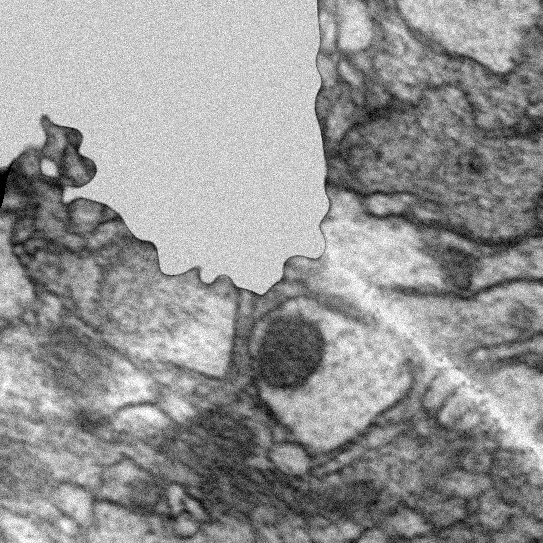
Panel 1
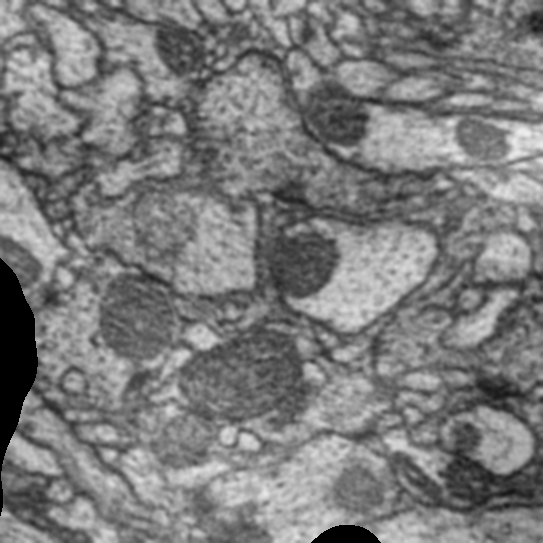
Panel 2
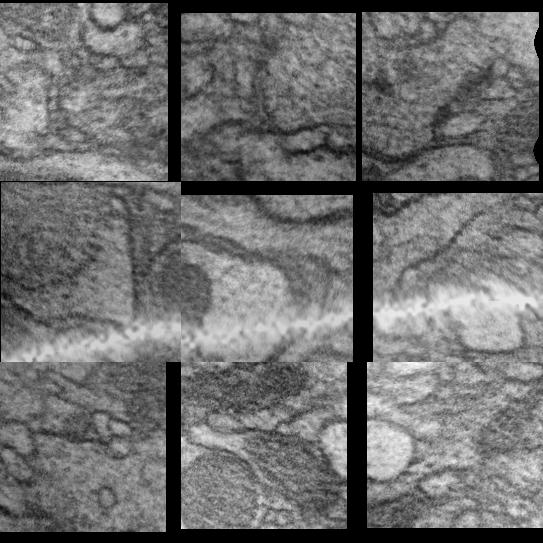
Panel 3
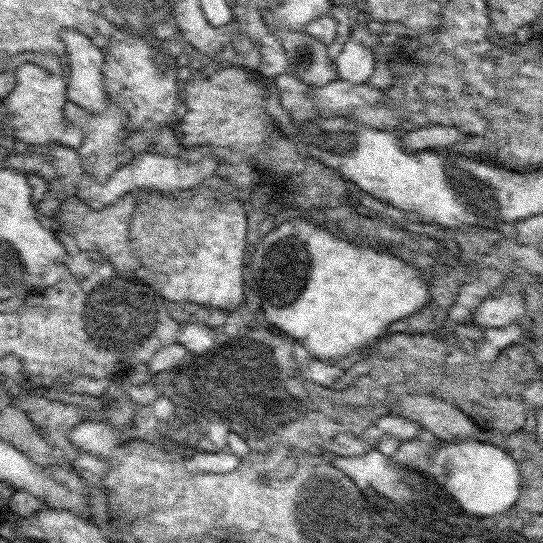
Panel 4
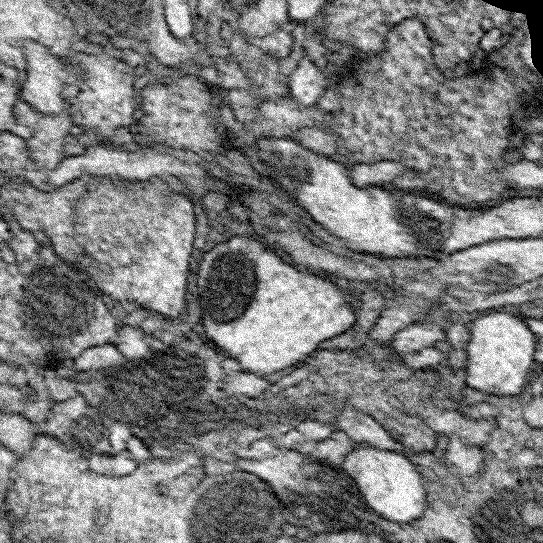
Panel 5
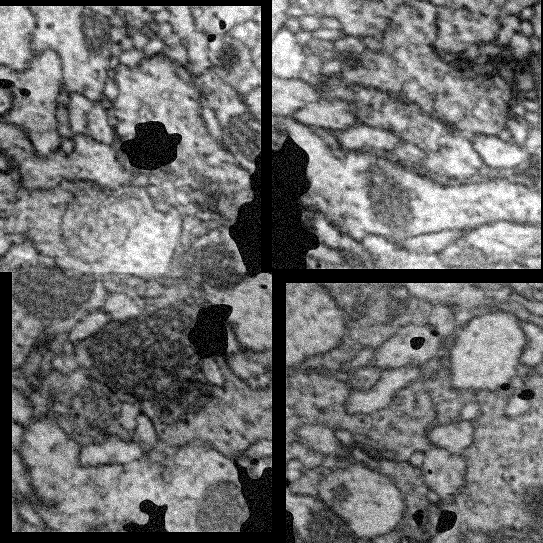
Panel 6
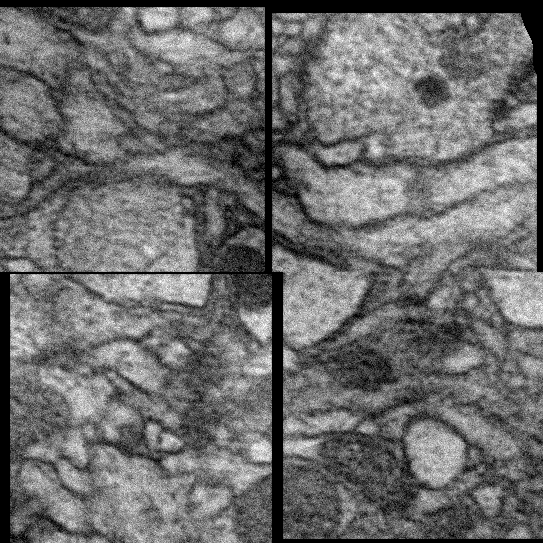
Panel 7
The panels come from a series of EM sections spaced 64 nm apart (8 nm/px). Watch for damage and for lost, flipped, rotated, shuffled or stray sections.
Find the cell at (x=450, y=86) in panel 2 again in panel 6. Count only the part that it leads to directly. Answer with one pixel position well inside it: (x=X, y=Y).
(x=332, y=115)

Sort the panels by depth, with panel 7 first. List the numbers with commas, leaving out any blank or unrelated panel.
7, 3, 1, 5, 4, 6, 2

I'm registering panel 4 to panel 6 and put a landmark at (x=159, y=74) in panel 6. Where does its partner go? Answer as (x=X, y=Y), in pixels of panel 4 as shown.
(x=230, y=84)

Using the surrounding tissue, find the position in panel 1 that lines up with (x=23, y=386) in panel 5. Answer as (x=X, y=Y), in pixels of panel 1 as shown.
(x=64, y=450)

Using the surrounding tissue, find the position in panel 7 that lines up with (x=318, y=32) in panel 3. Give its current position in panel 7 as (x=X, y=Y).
(x=363, y=36)

